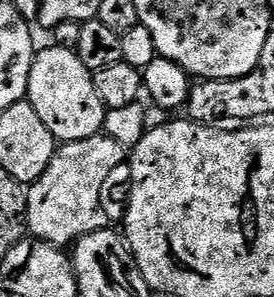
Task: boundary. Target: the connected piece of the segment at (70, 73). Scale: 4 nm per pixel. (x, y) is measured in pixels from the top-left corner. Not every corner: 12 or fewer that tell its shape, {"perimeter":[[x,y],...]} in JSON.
{"perimeter":[[40,47],[26,103],[56,141],[104,131],[108,108],[74,48]]}

